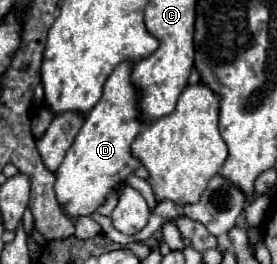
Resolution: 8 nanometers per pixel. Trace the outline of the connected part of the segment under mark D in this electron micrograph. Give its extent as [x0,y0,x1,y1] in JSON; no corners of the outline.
[54,63,144,223]

